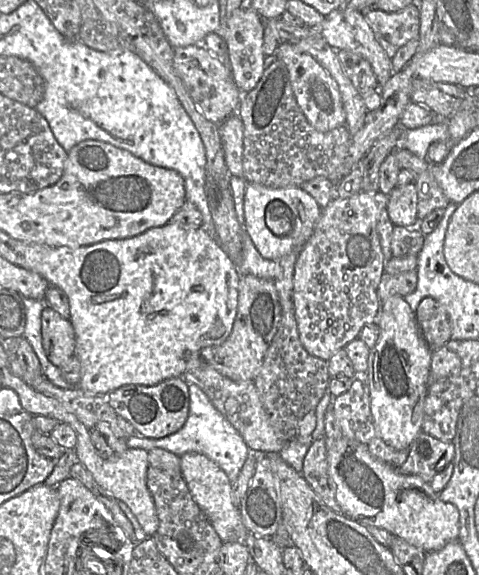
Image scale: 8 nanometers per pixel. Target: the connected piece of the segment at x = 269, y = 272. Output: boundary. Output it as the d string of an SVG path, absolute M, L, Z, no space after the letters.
M245 231L243 234L243 254L238 270L241 275L252 274L259 278L275 280L279 277L280 265L278 261L262 257Z

